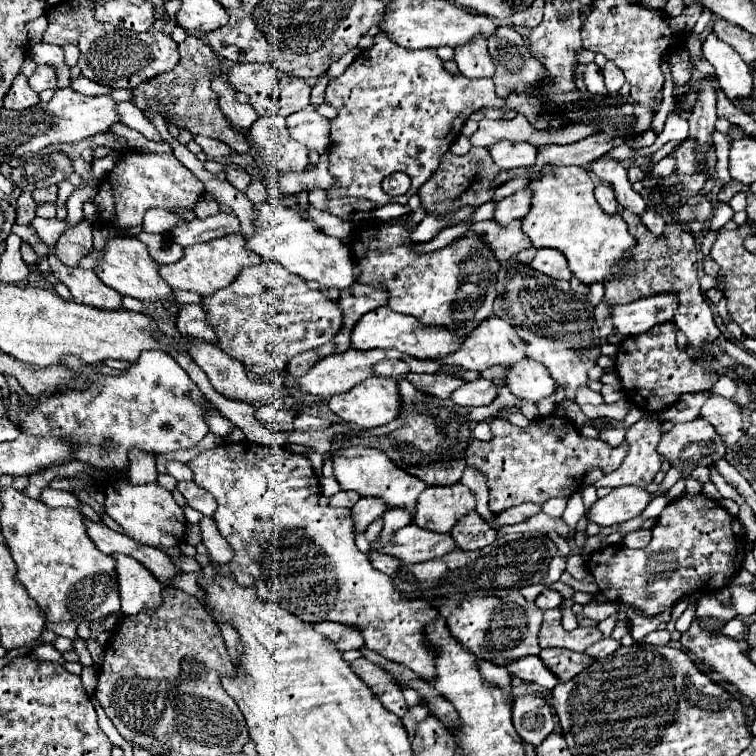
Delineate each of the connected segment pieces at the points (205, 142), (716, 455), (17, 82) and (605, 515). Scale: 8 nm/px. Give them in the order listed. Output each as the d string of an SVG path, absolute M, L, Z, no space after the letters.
M196 136L194 138L200 146L202 146L202 150L204 150L204 154L208 156L208 158L222 158L222 156L230 156L234 150L230 148L230 146L226 146L224 142L220 142L220 140L214 140L214 138L202 138L202 136Z
M702 418L686 424L676 424L670 432L662 434L658 454L662 454L674 468L692 470L696 466L710 466L726 452L722 438L714 426Z
M18 74L14 78L14 84L4 96L4 108L10 110L26 110L30 106L36 106L38 102L38 94L28 86L28 78L24 74Z
M620 486L620 488L614 488L608 496L596 500L588 510L586 518L588 522L594 522L598 526L622 524L642 514L648 502L650 502L650 494L644 488Z

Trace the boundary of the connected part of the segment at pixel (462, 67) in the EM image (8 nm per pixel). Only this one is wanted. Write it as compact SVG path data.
M478 36L474 44L466 44L466 48L456 48L454 62L458 64L458 70L468 78L486 78L494 74L494 62L482 36Z

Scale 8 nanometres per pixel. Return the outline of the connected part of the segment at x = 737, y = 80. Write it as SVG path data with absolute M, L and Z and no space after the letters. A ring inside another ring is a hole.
M710 34L702 46L702 52L704 58L716 68L720 88L726 92L730 102L752 98L754 86L752 86L750 68L732 46L720 42L716 34Z

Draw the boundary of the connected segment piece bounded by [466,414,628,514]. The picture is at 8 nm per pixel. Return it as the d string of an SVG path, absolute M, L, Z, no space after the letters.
M556 414L538 416L526 428L518 428L504 418L494 418L490 430L494 434L490 442L472 440L466 450L466 462L474 470L486 474L490 492L488 506L494 514L522 502L544 504L550 498L568 498L574 492L576 482L580 486L590 470L600 468L604 474L610 474L622 464L628 452L625 441L612 448L602 440L584 438L572 420Z

